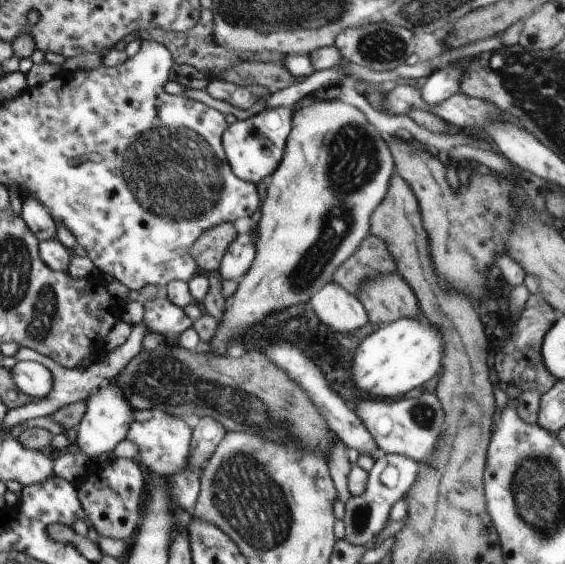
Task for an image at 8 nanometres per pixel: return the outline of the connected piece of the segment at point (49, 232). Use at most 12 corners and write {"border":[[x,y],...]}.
{"border":[[36,198],[21,217],[38,242],[57,238],[55,220]]}

